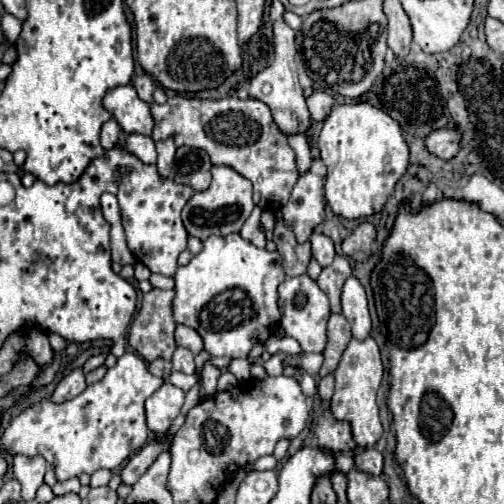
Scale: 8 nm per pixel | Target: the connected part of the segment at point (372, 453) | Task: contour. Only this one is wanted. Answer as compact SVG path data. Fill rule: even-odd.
M365 448L355 454L355 468L369 474L381 474L383 472L383 456L375 448Z

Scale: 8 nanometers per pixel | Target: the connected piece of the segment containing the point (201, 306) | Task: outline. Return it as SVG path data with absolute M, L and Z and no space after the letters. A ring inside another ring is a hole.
M239 234L229 236L209 236L203 242L203 250L187 264L175 272L175 300L173 318L177 324L185 324L199 332L205 342L205 350L211 356L227 358L247 358L257 342L265 342L277 332L281 312L277 308L277 286L285 280L283 260L279 252L259 250L251 242L243 240Z

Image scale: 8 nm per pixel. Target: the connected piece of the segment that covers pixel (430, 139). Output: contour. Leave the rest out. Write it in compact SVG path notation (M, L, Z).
M455 128L449 130L433 130L425 138L425 150L437 158L453 158L459 152L461 134Z

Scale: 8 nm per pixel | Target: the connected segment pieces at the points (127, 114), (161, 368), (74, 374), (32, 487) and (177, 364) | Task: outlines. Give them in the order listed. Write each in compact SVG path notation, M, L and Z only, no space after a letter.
M131 84L117 86L103 96L103 108L111 112L119 128L125 134L149 136L153 130L153 118L149 114L149 104L143 102Z
M157 358L157 360L153 360L149 364L149 372L153 376L157 376L157 378L169 378L169 374L171 374L171 362Z
M75 368L67 376L63 376L63 380L57 384L51 398L53 398L53 402L65 402L65 400L81 394L85 388L87 388L85 372L83 372L83 368Z
M15 454L13 456L13 474L21 484L21 496L25 500L33 500L37 488L43 484L43 476L45 476L45 468L47 462L41 456L23 456L23 454Z
M177 348L173 354L173 370L183 372L183 374L195 374L195 362L193 362L195 354L189 352L187 348Z

